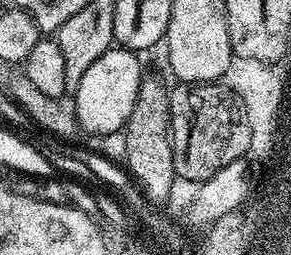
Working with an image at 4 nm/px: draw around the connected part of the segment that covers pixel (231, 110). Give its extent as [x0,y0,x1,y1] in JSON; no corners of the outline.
[169,83,252,185]

